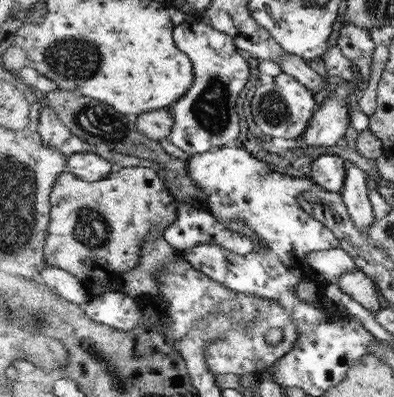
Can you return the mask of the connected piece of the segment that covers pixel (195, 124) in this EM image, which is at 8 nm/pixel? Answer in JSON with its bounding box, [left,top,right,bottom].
[169,18,250,156]

